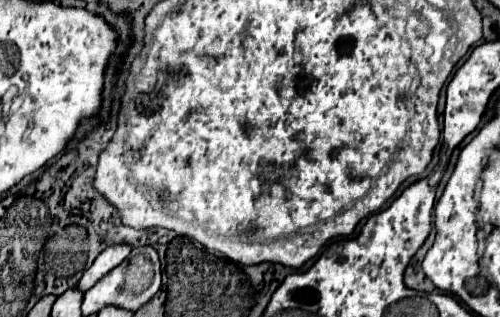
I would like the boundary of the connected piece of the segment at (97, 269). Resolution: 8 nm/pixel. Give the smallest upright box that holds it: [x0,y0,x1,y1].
[78,244,130,292]

